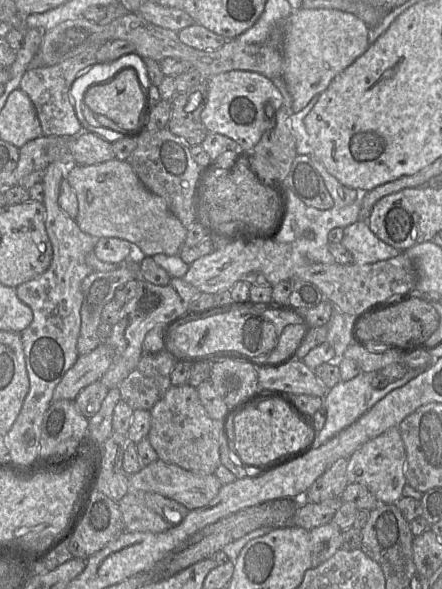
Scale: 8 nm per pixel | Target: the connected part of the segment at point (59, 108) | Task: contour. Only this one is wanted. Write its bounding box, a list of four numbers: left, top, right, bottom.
[19,49,97,136]

